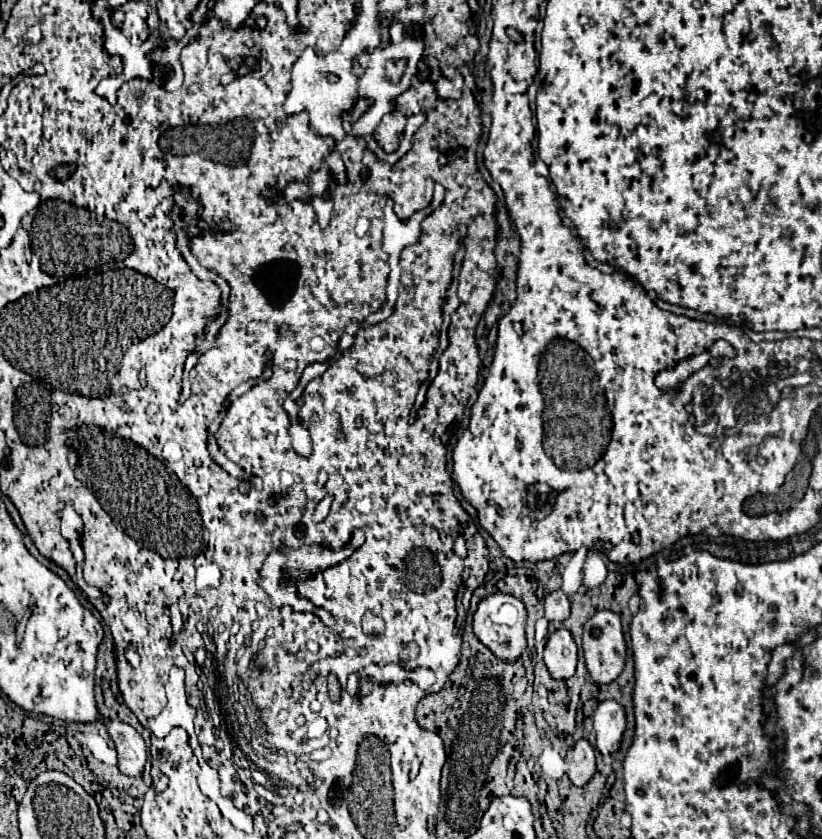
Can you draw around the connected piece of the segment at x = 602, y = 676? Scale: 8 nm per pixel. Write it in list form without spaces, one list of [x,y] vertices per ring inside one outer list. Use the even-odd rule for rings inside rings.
[[[610,610],[596,612],[584,624],[582,648],[590,678],[598,684],[614,682],[626,662],[626,640],[620,616]]]

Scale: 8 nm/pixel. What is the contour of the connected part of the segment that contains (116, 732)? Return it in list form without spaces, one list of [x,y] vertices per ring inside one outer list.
[[[104,720],[106,730],[114,736],[114,744],[118,750],[118,768],[126,776],[140,776],[146,764],[146,744],[144,738],[126,722],[120,720]]]

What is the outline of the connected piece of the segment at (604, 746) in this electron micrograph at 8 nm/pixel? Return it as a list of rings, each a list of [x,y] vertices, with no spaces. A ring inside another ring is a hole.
[[[604,700],[598,704],[592,722],[596,732],[596,748],[604,756],[616,752],[620,748],[622,734],[626,730],[624,708],[616,700]]]

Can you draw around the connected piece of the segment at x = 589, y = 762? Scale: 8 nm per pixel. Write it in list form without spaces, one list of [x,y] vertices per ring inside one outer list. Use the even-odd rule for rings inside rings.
[[[578,740],[566,754],[566,764],[568,764],[568,778],[572,780],[574,786],[584,786],[596,772],[596,762],[594,762],[594,748],[590,746],[588,740]]]

